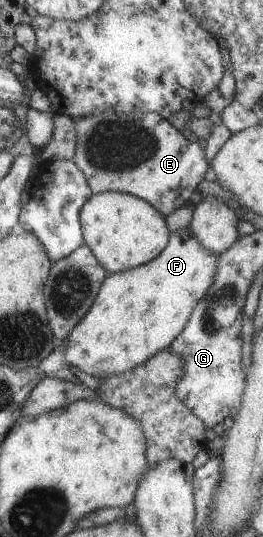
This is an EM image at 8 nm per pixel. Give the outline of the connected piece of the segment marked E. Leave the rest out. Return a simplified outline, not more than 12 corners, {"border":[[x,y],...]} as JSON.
{"border":[[156,112],[74,118],[93,194],[166,216],[209,163]]}

